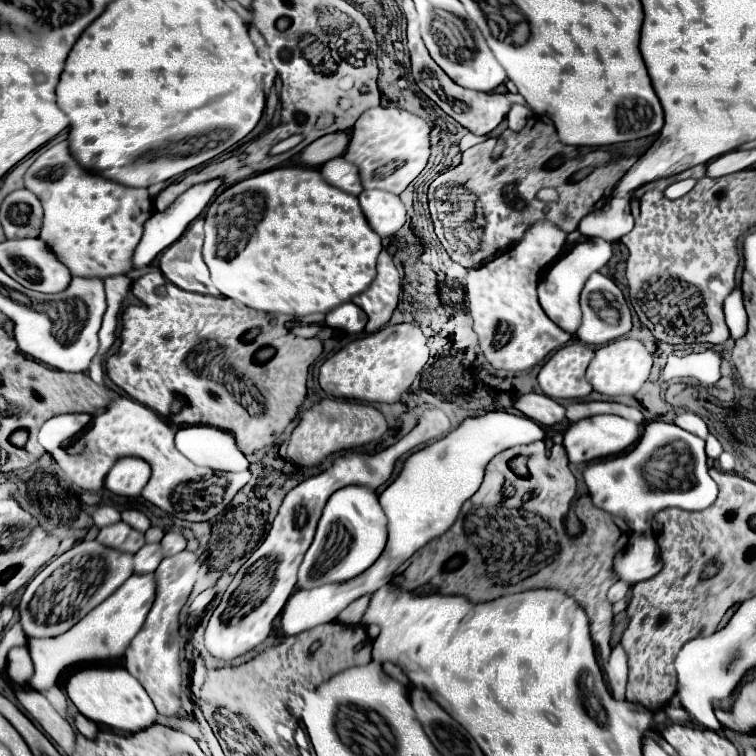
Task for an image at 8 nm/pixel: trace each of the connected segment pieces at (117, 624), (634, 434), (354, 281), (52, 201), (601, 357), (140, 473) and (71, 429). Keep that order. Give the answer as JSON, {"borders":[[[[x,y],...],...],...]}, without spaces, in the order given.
{"borders":[[[[134,573],[134,577],[130,577],[130,581],[126,581],[126,585],[122,585],[122,589],[118,589],[118,593],[114,593],[114,597],[106,601],[106,605],[98,605],[94,613],[88,613],[82,621],[78,621],[78,625],[74,625],[64,635],[52,639],[28,639],[28,649],[36,669],[30,679],[30,685],[36,691],[42,691],[52,687],[62,669],[66,669],[68,665],[80,661],[102,661],[102,659],[122,657],[132,637],[140,631],[154,603],[154,589],[156,589],[154,575]]],[[[594,415],[594,417],[582,419],[578,423],[572,423],[566,429],[566,433],[564,433],[564,447],[568,451],[570,463],[588,463],[592,459],[600,459],[600,457],[622,453],[638,437],[640,437],[640,427],[634,421],[622,419],[618,415]]],[[[276,167],[270,169],[266,173],[258,173],[254,177],[248,177],[232,187],[228,187],[222,195],[218,195],[208,211],[206,211],[206,239],[204,239],[204,249],[202,249],[202,257],[206,267],[210,269],[212,275],[212,283],[214,287],[228,299],[234,299],[246,307],[258,309],[258,311],[268,311],[268,313],[284,313],[284,315],[296,315],[296,317],[304,317],[310,313],[328,313],[330,309],[350,301],[350,297],[362,293],[372,279],[376,277],[376,257],[382,249],[382,239],[378,237],[378,233],[374,233],[360,209],[360,203],[354,195],[344,193],[332,185],[328,185],[324,179],[320,179],[320,171],[312,169],[312,167]]],[[[66,141],[56,143],[48,151],[44,151],[28,167],[24,175],[24,183],[26,183],[26,189],[30,189],[42,201],[42,207],[44,207],[44,225],[42,225],[40,239],[44,239],[54,249],[60,261],[68,265],[72,275],[106,279],[112,275],[130,273],[132,253],[142,237],[142,225],[154,213],[152,199],[146,189],[130,189],[82,169],[70,155]]],[[[622,337],[622,339],[610,341],[608,345],[604,345],[596,351],[596,355],[590,361],[590,367],[586,371],[586,379],[592,383],[594,391],[598,391],[598,393],[604,393],[610,397],[634,395],[636,391],[640,391],[640,387],[650,377],[650,369],[652,369],[652,355],[646,351],[646,347],[636,339]]],[[[122,457],[108,471],[104,485],[108,491],[124,497],[138,497],[150,479],[150,465],[138,457]]],[[[68,413],[68,415],[56,415],[52,419],[48,419],[38,435],[40,445],[52,453],[56,447],[62,447],[64,443],[68,443],[72,437],[76,437],[84,425],[90,423],[90,415],[84,413]]]]}

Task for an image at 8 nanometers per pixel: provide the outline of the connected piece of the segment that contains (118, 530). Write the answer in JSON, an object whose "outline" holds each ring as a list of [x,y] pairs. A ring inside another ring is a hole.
{"outline":[[[118,521],[114,525],[102,527],[96,541],[106,547],[114,547],[118,551],[124,551],[124,553],[136,553],[144,545],[144,533],[132,529],[124,521]]]}

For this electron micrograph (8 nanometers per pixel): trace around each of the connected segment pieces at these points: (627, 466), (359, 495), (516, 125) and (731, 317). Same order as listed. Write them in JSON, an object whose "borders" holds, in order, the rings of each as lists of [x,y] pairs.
{"borders":[[[[652,421],[644,435],[626,455],[596,461],[582,473],[592,503],[628,523],[632,531],[646,531],[654,515],[666,507],[702,511],[718,497],[718,485],[708,475],[704,441],[674,423]]],[[[348,485],[330,495],[310,549],[298,571],[298,587],[312,589],[324,583],[348,581],[368,569],[384,551],[388,537],[388,519],[380,507],[378,495],[364,485]]],[[[514,105],[514,107],[510,109],[510,115],[506,117],[506,119],[508,119],[508,127],[510,127],[512,131],[520,131],[520,129],[526,125],[526,121],[528,121],[530,115],[532,115],[532,113],[530,113],[526,107]]],[[[734,289],[726,301],[724,301],[724,315],[726,315],[726,325],[730,329],[732,339],[744,337],[748,329],[748,317],[746,317],[746,307],[744,307],[744,295],[742,289]]]]}

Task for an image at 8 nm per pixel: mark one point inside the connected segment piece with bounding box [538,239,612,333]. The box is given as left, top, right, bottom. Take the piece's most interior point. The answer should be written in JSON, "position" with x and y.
{"position":[559,294]}

